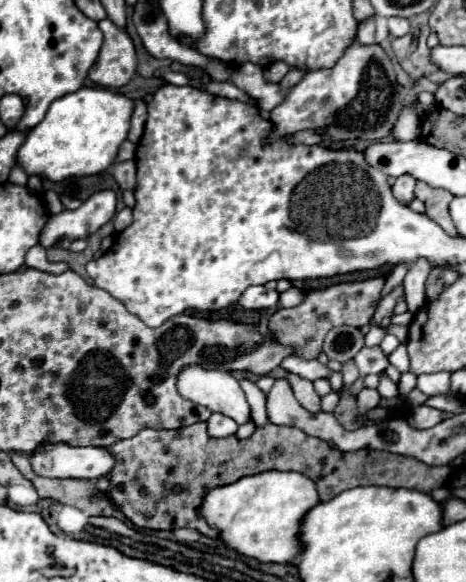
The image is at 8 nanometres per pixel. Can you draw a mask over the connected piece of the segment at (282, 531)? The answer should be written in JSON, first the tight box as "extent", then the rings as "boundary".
{"extent":[199,471,317,563],"boundary":[[[265,471],[243,477],[227,487],[211,489],[199,513],[213,529],[219,529],[219,539],[225,541],[229,549],[263,563],[289,563],[303,553],[299,539],[301,523],[317,503],[317,485],[307,475],[297,471]]]}

